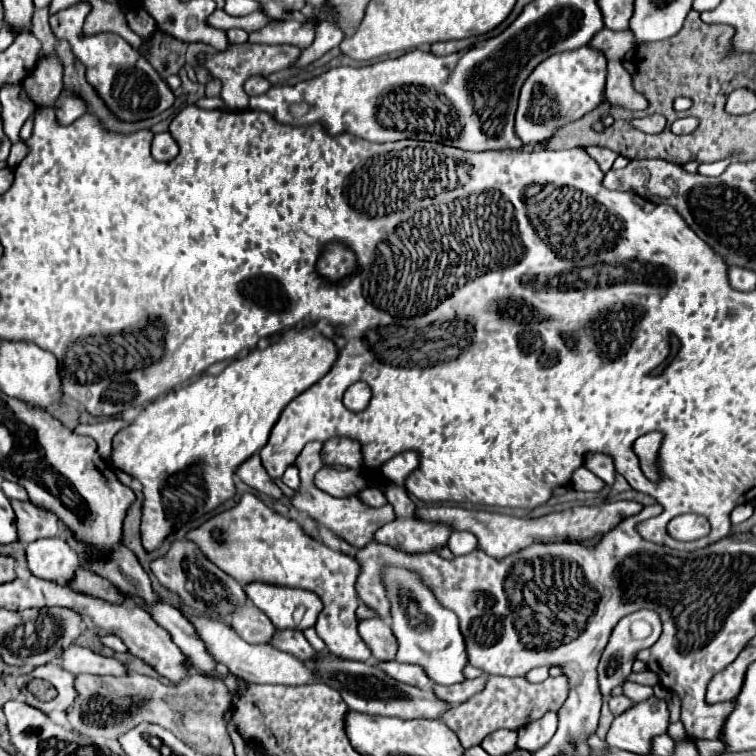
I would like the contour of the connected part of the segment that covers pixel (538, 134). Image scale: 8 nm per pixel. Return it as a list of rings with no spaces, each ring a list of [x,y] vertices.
[[[582,46],[582,50],[570,50],[570,54],[554,54],[540,62],[530,78],[526,78],[520,90],[520,102],[516,110],[516,134],[524,144],[538,144],[550,138],[558,126],[578,120],[594,110],[604,98],[606,82],[606,58],[602,52]]]

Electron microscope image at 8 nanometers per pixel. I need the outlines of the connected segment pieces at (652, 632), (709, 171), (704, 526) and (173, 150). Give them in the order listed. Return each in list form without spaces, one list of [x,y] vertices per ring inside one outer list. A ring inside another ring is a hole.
[[[640,610],[636,614],[624,616],[616,624],[616,628],[614,628],[614,632],[610,636],[610,642],[608,642],[608,646],[606,646],[606,650],[604,650],[602,658],[600,658],[600,664],[598,664],[598,688],[600,688],[604,698],[608,698],[610,692],[630,676],[632,664],[636,660],[636,652],[642,650],[642,648],[652,646],[658,640],[660,632],[662,632],[662,624],[660,624],[660,618],[658,618],[658,614],[654,610]],[[636,628],[648,628],[648,636],[640,636],[638,632],[634,632]]]
[[[724,158],[722,162],[714,162],[714,164],[700,164],[698,166],[698,172],[702,176],[718,176],[718,174],[722,174],[726,170],[726,166],[730,162],[734,162],[734,158]]]
[[[676,516],[668,524],[668,534],[682,542],[700,540],[710,534],[710,524],[704,516]]]
[[[160,132],[154,136],[152,142],[152,156],[158,162],[166,162],[166,160],[174,160],[178,156],[178,144],[172,138],[170,132]]]

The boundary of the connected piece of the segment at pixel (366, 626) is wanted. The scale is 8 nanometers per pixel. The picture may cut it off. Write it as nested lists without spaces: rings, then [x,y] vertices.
[[[380,618],[358,620],[358,634],[368,644],[376,660],[392,660],[396,656],[396,638],[384,620]]]

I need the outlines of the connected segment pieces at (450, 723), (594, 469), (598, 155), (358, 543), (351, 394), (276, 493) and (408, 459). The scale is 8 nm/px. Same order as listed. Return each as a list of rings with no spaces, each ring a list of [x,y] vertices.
[[[564,674],[556,678],[546,678],[544,682],[528,682],[526,678],[506,678],[506,676],[490,676],[488,684],[482,692],[474,694],[464,704],[458,704],[450,708],[440,720],[458,734],[464,748],[478,746],[486,734],[492,734],[494,730],[506,728],[506,730],[518,730],[526,726],[530,720],[536,720],[544,716],[548,710],[558,712],[558,708],[568,698],[570,682]]]
[[[586,454],[584,468],[590,470],[592,474],[598,474],[598,478],[602,478],[608,486],[612,486],[616,470],[614,470],[610,456],[606,456],[606,454]]]
[[[586,148],[586,152],[598,162],[598,166],[600,166],[602,172],[608,172],[608,170],[612,168],[612,162],[614,162],[616,156],[618,156],[618,154],[614,154],[612,150],[608,150],[608,148]]]
[[[310,442],[300,452],[296,458],[294,464],[299,469],[300,476],[300,488],[296,490],[296,504],[292,504],[296,510],[308,514],[314,522],[318,522],[320,526],[328,528],[330,532],[338,534],[342,540],[346,540],[348,544],[356,546],[356,548],[362,548],[366,546],[368,542],[372,542],[374,538],[374,532],[394,520],[394,510],[390,504],[384,504],[382,508],[370,508],[370,506],[364,506],[356,496],[348,496],[348,498],[330,498],[330,494],[322,494],[318,492],[318,486],[314,486],[314,474],[320,470],[322,466],[322,460],[320,460],[320,448],[322,448],[322,442]]]
[[[358,381],[350,386],[343,396],[343,404],[351,411],[364,410],[372,397],[370,387],[363,381]]]
[[[254,454],[250,456],[244,464],[240,464],[240,468],[236,470],[236,474],[252,488],[256,488],[258,492],[264,492],[268,494],[270,498],[274,500],[282,500],[284,498],[284,492],[276,486],[276,482],[266,474],[262,462],[260,462],[260,456]]]
[[[402,452],[398,456],[394,456],[392,460],[384,462],[380,466],[380,476],[390,482],[390,484],[398,484],[404,486],[404,480],[408,478],[408,474],[418,466],[418,454],[416,452]]]

